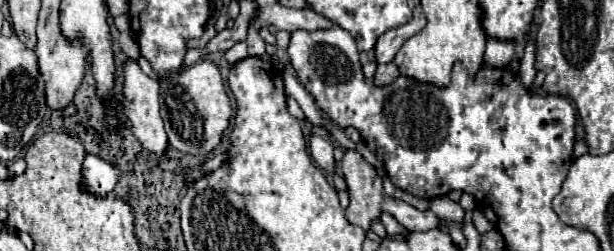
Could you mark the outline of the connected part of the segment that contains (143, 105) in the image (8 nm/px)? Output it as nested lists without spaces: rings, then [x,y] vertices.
[[[127,61],[125,65],[125,83],[123,83],[123,95],[125,95],[125,109],[127,109],[127,117],[133,129],[133,135],[139,139],[139,143],[155,153],[155,155],[163,155],[165,149],[169,147],[165,129],[163,129],[163,119],[159,115],[159,83],[153,81],[151,77],[147,77],[139,65],[135,61]]]

